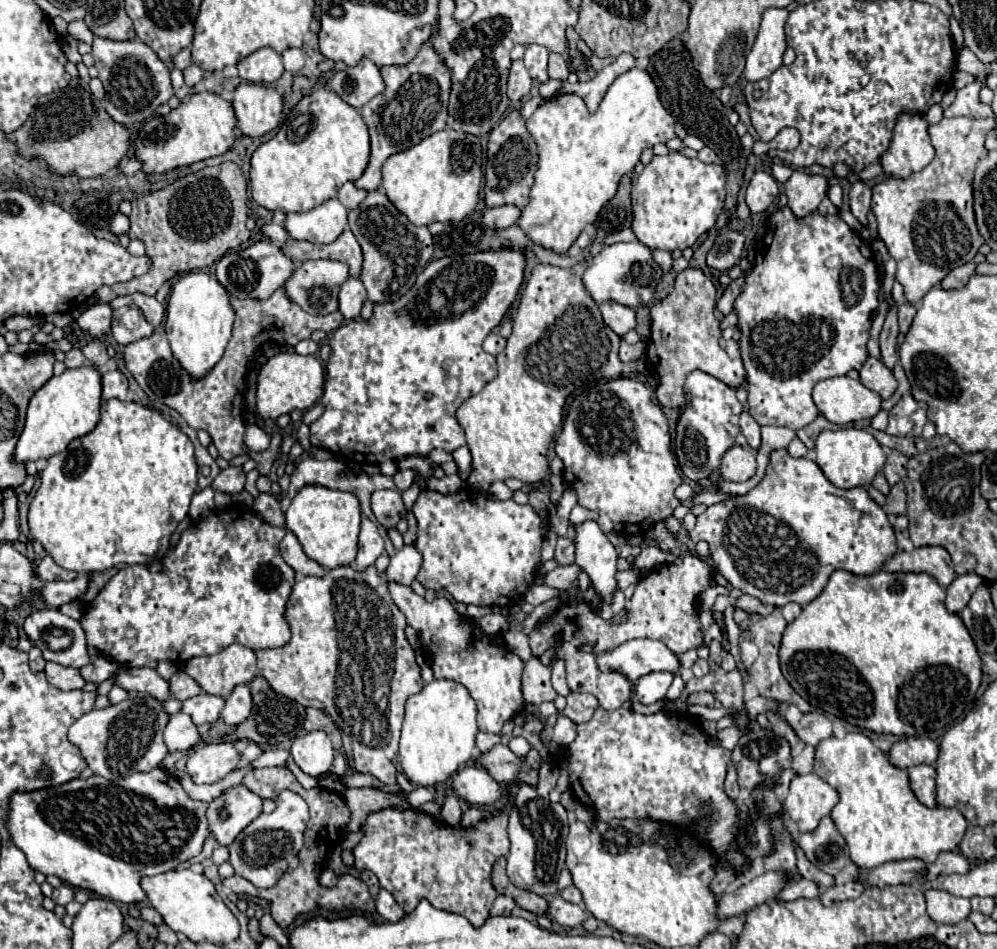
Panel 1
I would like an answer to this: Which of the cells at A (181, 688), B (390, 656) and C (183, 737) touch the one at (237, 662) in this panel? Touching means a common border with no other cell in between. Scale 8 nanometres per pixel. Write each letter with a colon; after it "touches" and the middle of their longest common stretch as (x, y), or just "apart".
A: touches (192, 678)
B: touches (256, 663)
C: apart

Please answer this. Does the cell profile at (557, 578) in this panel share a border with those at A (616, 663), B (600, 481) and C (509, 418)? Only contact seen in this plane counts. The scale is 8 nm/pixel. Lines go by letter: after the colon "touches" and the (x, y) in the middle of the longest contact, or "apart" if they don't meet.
A: apart
B: apart
C: apart

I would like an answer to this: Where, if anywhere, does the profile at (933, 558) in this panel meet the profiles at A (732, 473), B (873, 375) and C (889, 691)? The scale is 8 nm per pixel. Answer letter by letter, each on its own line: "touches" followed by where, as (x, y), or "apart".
A: apart
B: apart
C: touches (916, 572)

